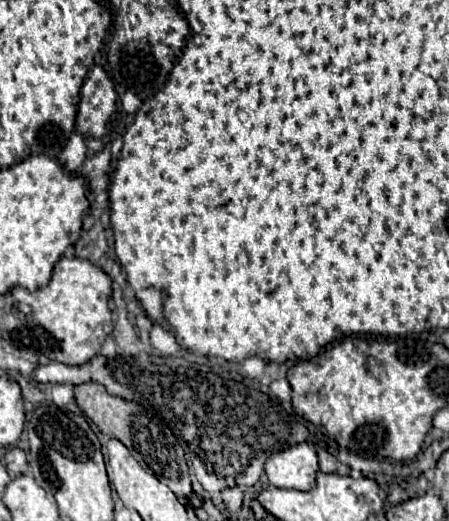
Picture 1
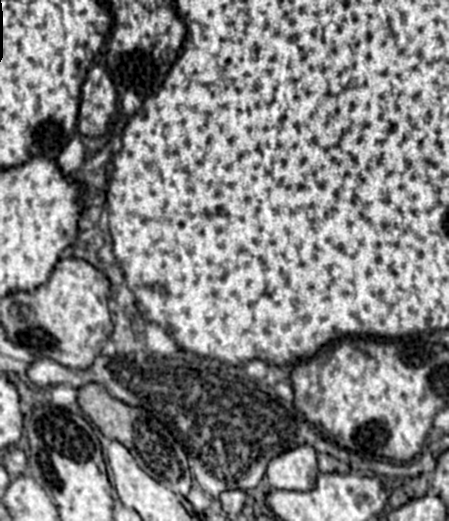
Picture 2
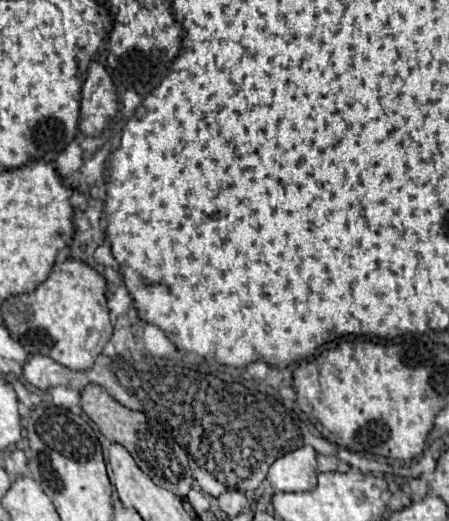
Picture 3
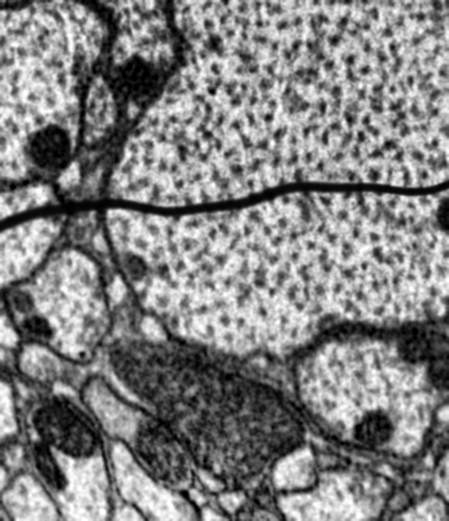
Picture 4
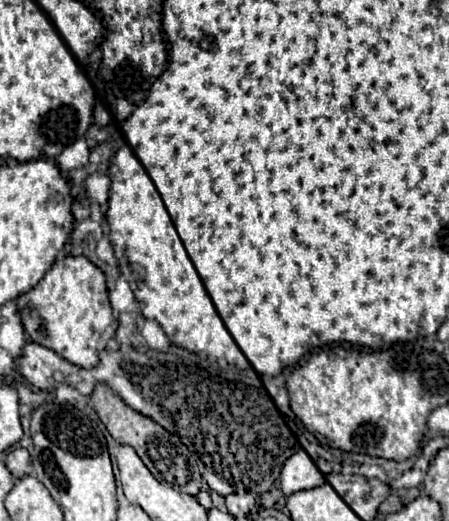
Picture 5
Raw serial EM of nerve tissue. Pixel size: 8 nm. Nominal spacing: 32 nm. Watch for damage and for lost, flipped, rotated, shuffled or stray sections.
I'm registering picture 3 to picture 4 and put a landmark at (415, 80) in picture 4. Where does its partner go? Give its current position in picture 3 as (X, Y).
(414, 71)

